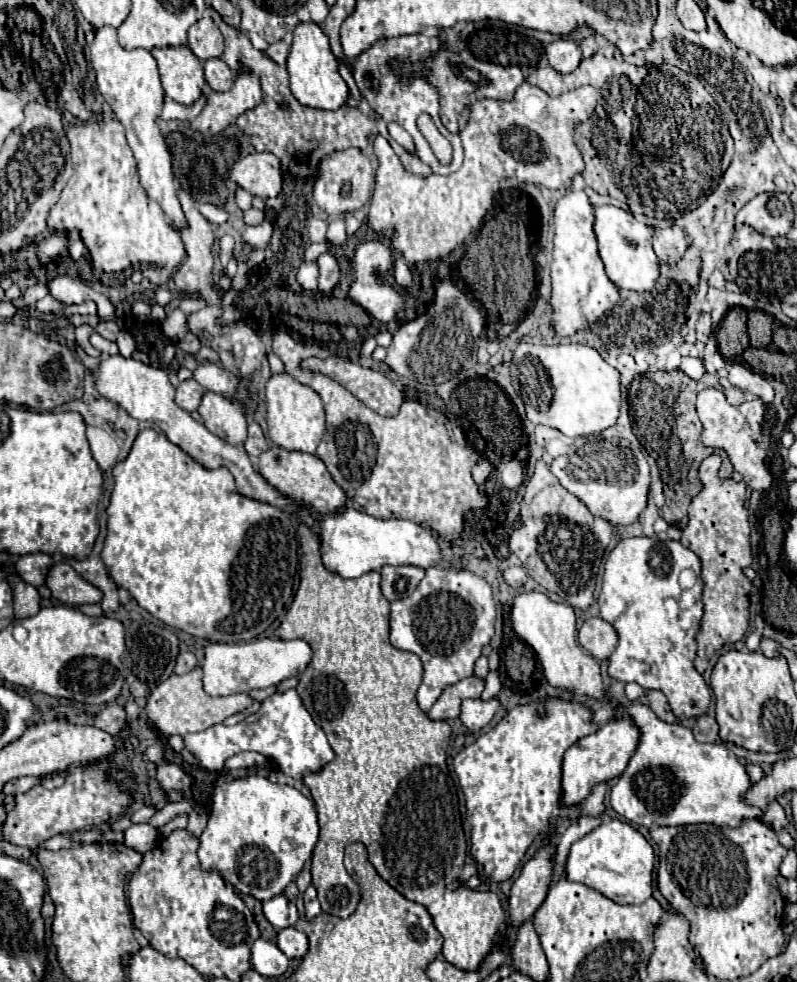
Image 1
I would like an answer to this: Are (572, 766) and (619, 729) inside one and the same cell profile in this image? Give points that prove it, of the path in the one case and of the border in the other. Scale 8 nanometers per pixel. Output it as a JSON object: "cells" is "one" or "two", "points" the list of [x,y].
{"cells":"one","points":[[619,731]]}

